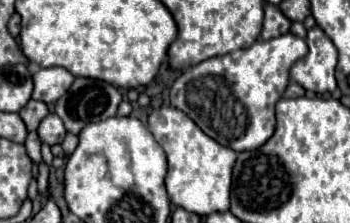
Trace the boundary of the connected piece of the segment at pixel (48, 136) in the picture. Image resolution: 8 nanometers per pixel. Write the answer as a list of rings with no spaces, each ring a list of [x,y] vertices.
[[[49,113],[49,115],[41,121],[37,133],[39,133],[39,137],[41,137],[43,143],[55,145],[55,143],[63,143],[67,129],[65,129],[63,121],[61,121],[55,113]]]

